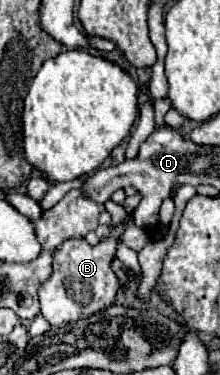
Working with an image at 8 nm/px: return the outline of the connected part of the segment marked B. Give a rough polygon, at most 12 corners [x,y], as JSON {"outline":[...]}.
{"outline":[[109,200],[119,238],[65,240],[39,288],[41,314],[65,326],[111,306],[117,246],[139,252],[147,230]]}

